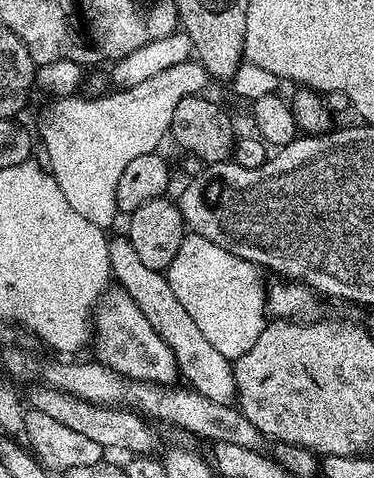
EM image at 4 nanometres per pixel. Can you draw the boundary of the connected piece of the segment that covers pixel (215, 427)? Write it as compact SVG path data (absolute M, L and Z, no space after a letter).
M45 364L41 368L41 376L50 388L71 394L80 400L98 404L101 408L129 409L144 414L150 421L162 420L165 424L174 424L193 436L203 436L208 442L231 442L235 446L260 449L263 437L251 422L242 415L240 409L233 404L211 402L211 398L203 398L188 386L162 386L152 384L149 380L129 380L123 374L111 370L105 364Z

